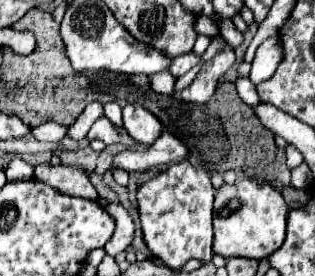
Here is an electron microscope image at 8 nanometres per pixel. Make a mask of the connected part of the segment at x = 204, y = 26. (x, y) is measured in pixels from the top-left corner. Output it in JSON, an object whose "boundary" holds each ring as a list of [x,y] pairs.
{"boundary":[[[198,16],[196,20],[194,20],[194,30],[198,32],[198,34],[204,34],[204,36],[216,36],[218,32],[216,32],[216,26],[206,18],[206,16]]]}

